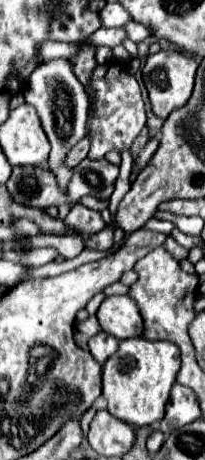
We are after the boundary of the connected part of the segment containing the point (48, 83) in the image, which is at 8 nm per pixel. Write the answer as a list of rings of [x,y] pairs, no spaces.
[[[53,59],[53,61],[45,61],[41,67],[37,67],[31,73],[31,79],[29,79],[29,85],[27,85],[23,97],[39,113],[43,129],[51,141],[51,153],[49,153],[47,167],[57,177],[59,189],[63,193],[67,193],[67,185],[73,177],[73,169],[65,165],[65,157],[87,135],[87,129],[85,129],[87,107],[89,107],[87,93],[85,93],[83,85],[77,83],[77,79],[73,77],[69,61],[67,59]]]

